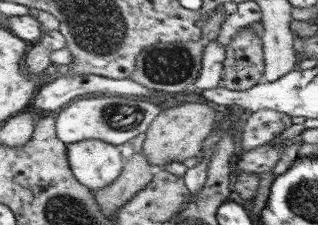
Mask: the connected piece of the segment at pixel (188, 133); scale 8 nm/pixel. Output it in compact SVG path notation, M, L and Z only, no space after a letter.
M180 102L159 113L146 130L141 146L141 151L144 152L153 169L164 169L171 161L182 162L187 157L200 157L203 152L202 141L208 139L216 129L214 111L214 108L212 109L205 102Z

